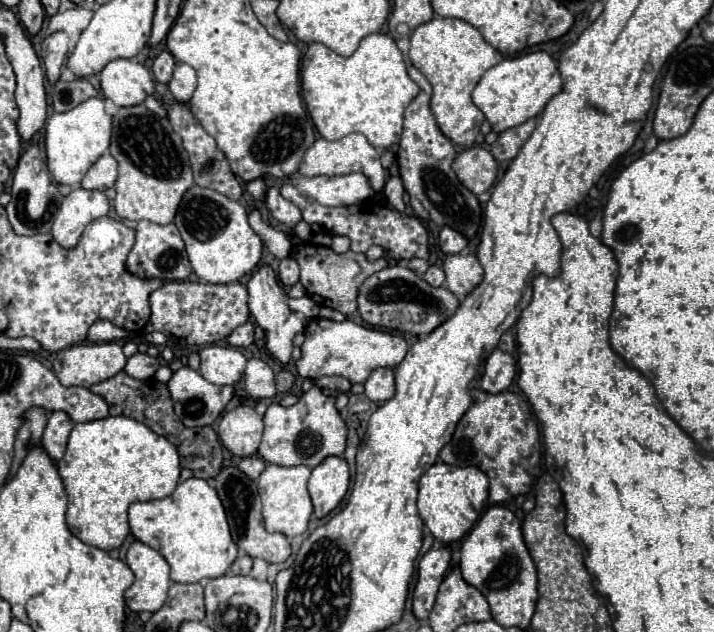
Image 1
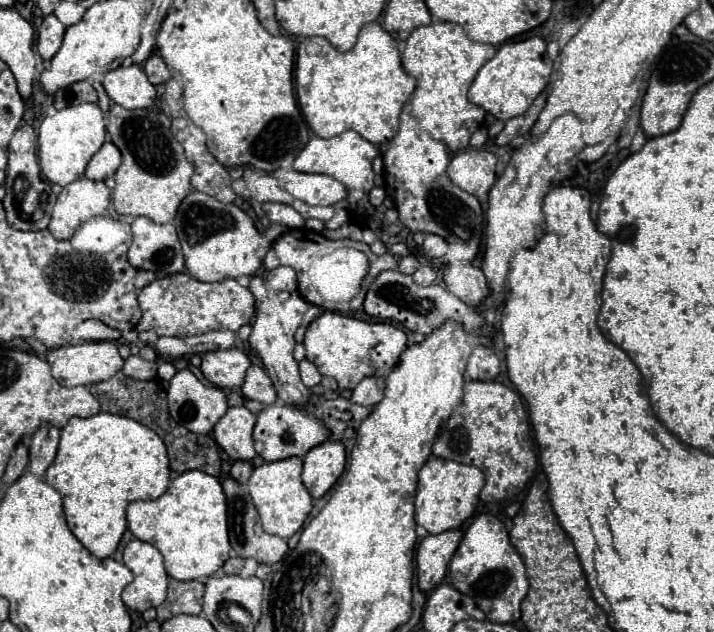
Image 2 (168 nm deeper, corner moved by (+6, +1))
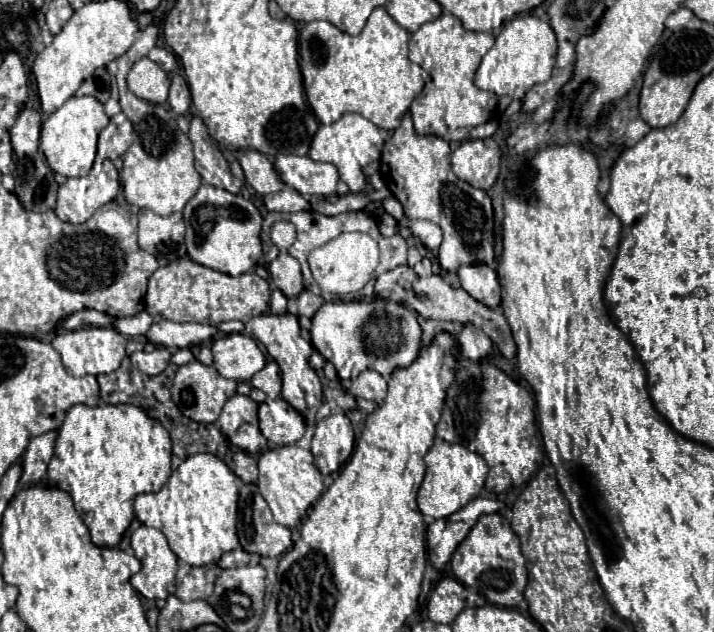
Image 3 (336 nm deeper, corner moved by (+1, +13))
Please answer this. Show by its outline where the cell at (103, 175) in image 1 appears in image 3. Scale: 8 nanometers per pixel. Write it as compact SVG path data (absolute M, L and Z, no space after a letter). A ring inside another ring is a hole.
M119 113L117 117L111 117L109 125L101 131L97 155L101 159L115 161L117 157L125 155L129 143L133 143L133 125L125 113Z

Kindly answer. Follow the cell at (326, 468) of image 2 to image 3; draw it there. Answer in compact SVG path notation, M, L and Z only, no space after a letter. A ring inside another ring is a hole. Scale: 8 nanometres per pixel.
M335 413L317 421L313 429L311 453L323 475L329 475L349 459L355 447L355 431L347 415Z

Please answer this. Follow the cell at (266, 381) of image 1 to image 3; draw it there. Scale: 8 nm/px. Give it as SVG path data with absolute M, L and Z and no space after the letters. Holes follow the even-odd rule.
M275 361L267 363L253 379L251 385L259 391L263 391L269 399L277 399L281 393L281 375L279 375L279 365Z

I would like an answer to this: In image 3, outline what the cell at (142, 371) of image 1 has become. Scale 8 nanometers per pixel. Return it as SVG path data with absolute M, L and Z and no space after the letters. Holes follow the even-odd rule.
M157 347L151 353L135 351L129 359L131 359L133 367L137 367L141 373L145 373L145 375L159 375L169 365L171 351L167 347Z

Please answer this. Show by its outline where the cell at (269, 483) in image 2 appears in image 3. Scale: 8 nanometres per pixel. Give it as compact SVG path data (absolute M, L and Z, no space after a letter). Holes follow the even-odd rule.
M297 445L267 449L265 453L261 453L257 467L259 467L259 481L257 481L259 493L267 501L273 519L285 527L295 527L305 515L305 511L320 498L325 489L323 475L315 467L311 451Z

